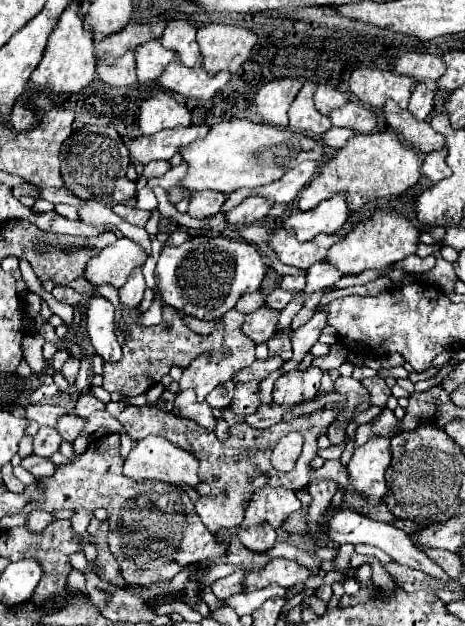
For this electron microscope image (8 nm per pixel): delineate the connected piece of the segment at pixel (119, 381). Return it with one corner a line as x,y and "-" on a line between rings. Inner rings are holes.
121,304
121,322
119,330
125,336
123,344
123,358
119,362
105,362
103,370
103,388
107,392
123,392
129,396
137,396
147,392
153,384
157,384
173,366
189,366
193,358
197,358
201,352
219,350
224,340
224,322
220,320
212,334
201,336
193,332
185,322
183,316
173,306
163,306
163,322
157,326
141,326
139,320
143,316
143,310
139,306
129,308

